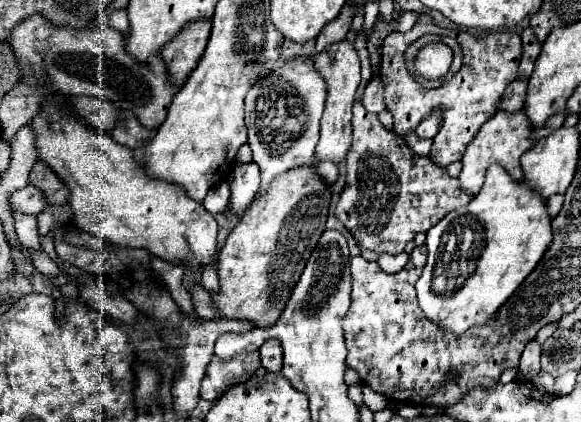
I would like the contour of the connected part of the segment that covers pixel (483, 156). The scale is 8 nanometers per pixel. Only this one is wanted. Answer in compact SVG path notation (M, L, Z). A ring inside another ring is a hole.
M516 112L516 114L494 114L492 120L484 122L482 130L476 134L476 140L472 140L468 144L468 150L462 158L462 172L458 176L462 190L468 192L470 196L478 194L482 184L484 184L484 174L488 170L490 164L498 162L500 166L504 166L508 170L508 174L512 174L512 178L520 180L522 178L522 170L520 170L520 156L534 146L534 138L538 136L536 130L532 130L532 126L528 126L528 118L524 118L524 112Z

